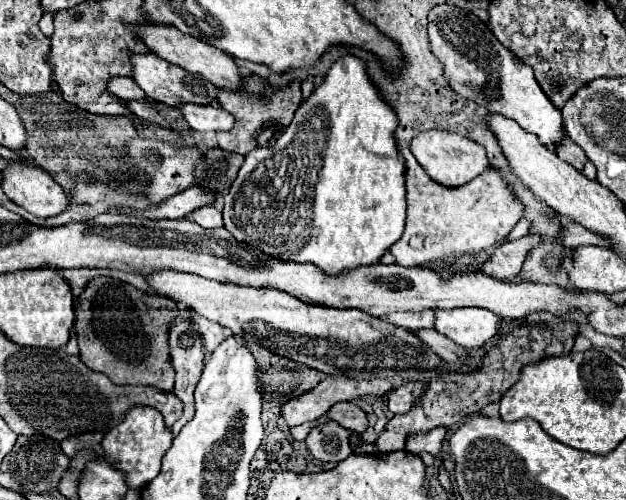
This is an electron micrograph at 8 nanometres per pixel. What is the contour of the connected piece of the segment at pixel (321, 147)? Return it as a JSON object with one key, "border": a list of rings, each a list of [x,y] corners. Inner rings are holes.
{"border":[[[343,55],[339,57],[331,69],[327,71],[327,75],[323,77],[323,81],[319,85],[315,85],[313,93],[299,105],[299,109],[295,111],[295,117],[291,121],[289,127],[283,129],[283,133],[279,135],[279,139],[275,141],[275,145],[271,147],[259,147],[253,149],[247,157],[243,167],[239,169],[237,179],[231,185],[231,191],[227,191],[223,195],[225,199],[225,209],[223,209],[223,219],[225,219],[225,229],[241,243],[247,243],[267,255],[273,255],[277,259],[285,259],[285,261],[311,261],[315,265],[319,265],[325,273],[329,275],[337,275],[343,269],[353,269],[357,265],[371,265],[377,263],[381,259],[381,255],[403,235],[403,227],[405,227],[405,197],[407,197],[407,189],[405,189],[405,163],[401,159],[401,153],[397,149],[397,141],[395,141],[395,111],[391,111],[391,107],[387,107],[387,101],[383,99],[383,93],[375,87],[373,79],[367,75],[367,63],[355,55]]]}

